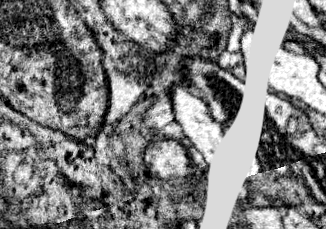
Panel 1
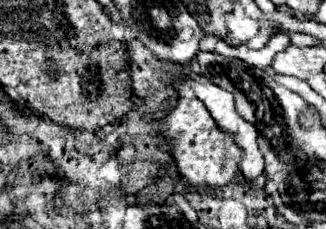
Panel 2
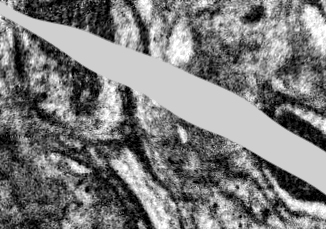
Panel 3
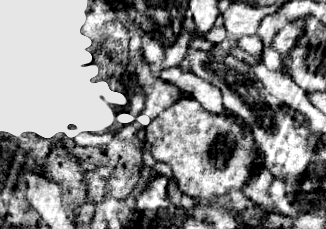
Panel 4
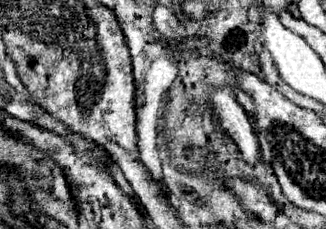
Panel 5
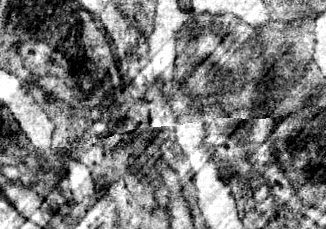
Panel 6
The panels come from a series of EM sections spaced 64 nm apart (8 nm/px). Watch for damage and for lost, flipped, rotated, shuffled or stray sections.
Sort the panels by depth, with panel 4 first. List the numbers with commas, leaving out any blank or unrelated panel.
4, 2, 1, 5, 3, 6

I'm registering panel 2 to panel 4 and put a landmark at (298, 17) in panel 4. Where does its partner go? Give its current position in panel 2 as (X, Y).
(295, 23)

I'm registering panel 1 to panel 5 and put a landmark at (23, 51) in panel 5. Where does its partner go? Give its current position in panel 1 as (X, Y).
(0, 54)

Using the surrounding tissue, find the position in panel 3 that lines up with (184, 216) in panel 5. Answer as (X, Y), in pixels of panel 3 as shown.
(181, 224)

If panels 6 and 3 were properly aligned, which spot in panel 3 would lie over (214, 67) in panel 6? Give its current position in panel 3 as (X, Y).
(237, 41)

